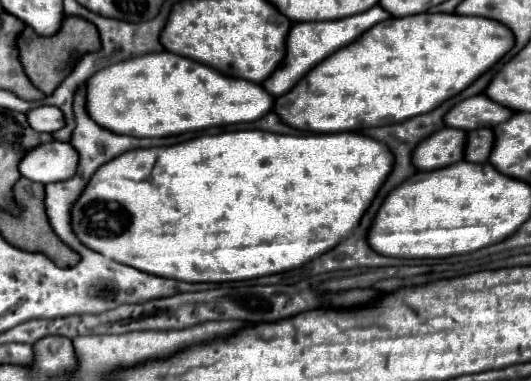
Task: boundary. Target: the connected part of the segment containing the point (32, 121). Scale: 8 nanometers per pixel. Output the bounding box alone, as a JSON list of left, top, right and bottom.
[28,106,64,132]

